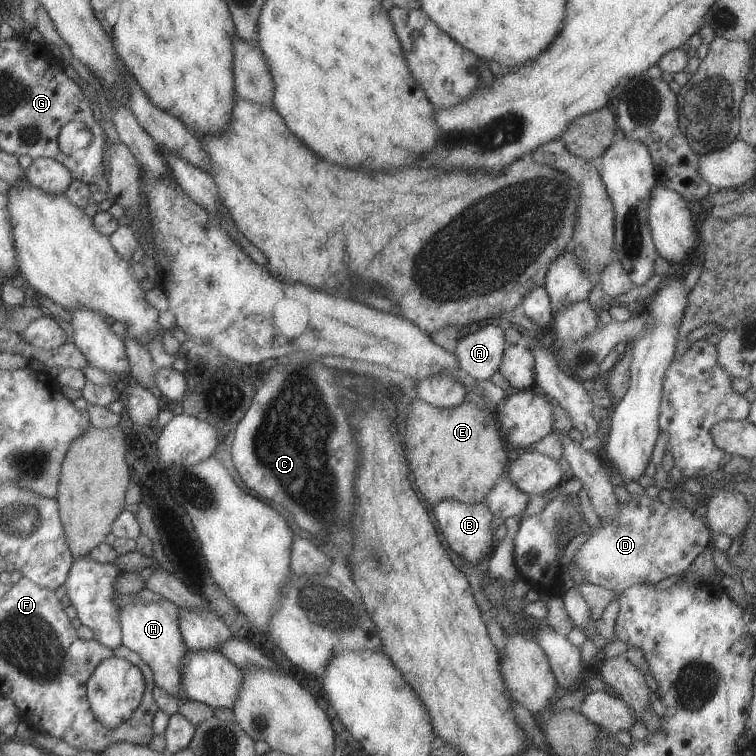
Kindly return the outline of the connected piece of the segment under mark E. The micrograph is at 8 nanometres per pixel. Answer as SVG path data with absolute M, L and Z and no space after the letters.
M419 398L412 400L409 414L405 418L405 434L409 438L404 436L403 444L409 448L405 448L404 455L409 460L407 466L413 484L425 502L431 506L437 504L439 500L456 500L465 504L484 502L487 492L506 473L504 464L507 460L507 448L499 433L495 415L485 408L477 408L467 400L455 408L435 408Z

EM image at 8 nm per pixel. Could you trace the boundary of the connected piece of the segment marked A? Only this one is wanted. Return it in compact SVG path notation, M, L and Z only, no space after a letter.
M487 324L458 339L454 355L465 374L476 380L490 379L498 371L507 348L504 329Z

